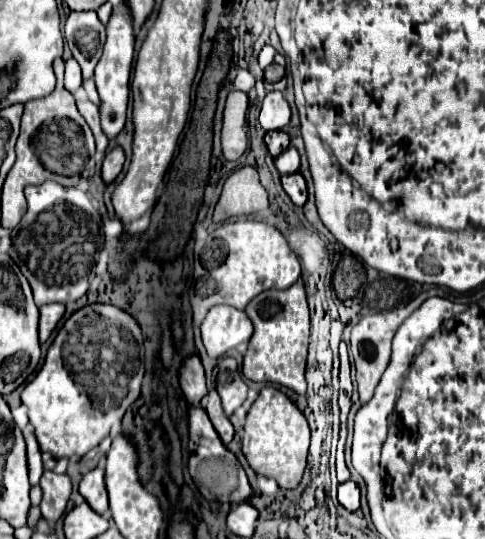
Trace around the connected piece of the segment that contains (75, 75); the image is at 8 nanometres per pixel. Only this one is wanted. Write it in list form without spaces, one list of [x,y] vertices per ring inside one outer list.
[[[73,58],[65,60],[65,88],[69,92],[75,92],[81,88],[81,68],[79,68],[77,60],[73,60]]]

